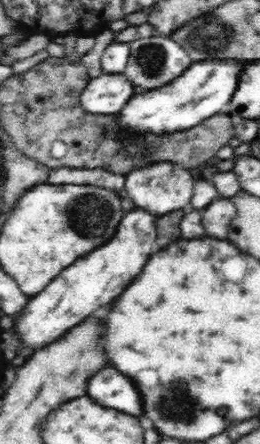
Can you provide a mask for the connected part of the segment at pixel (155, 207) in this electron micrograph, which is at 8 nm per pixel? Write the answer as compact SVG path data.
M151 164L151 166L143 166L143 168L128 172L124 186L124 196L127 196L137 204L136 207L144 209L146 212L153 213L156 217L173 212L173 210L181 210L183 206L187 206L191 202L193 196L193 180L191 172L187 170L179 170L175 168L175 164Z

